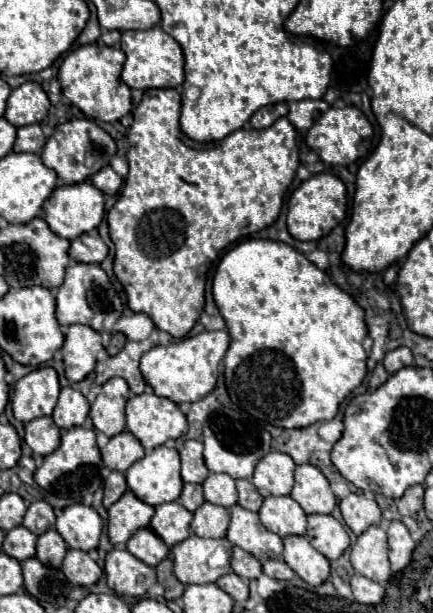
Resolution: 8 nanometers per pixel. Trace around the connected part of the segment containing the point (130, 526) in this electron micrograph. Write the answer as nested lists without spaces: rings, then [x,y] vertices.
[[[127,490],[109,510],[107,534],[111,544],[125,544],[131,534],[145,528],[155,514],[155,508],[141,502],[131,490]]]

